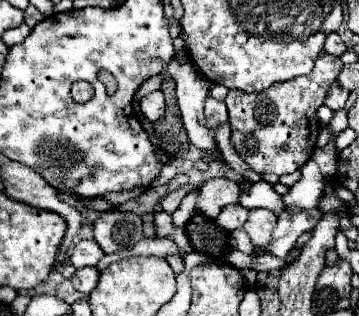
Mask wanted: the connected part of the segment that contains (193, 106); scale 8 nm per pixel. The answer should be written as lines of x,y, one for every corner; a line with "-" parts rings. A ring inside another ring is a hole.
172,60
160,76
146,80
146,82
138,88
138,92
134,94
134,100
142,100
148,92
158,90
158,88
160,88
160,82
162,82
166,76
174,78
176,84
178,84
178,106
180,106
180,114
182,114
184,128
186,128
186,132
188,132
188,140
190,140
196,148
200,148
200,150
212,150
212,152
216,152
216,160
224,164
224,158
222,158
222,154
220,154
220,150
218,150
218,146
216,146
216,140
214,140
210,128
206,126
206,118
204,118
204,100
206,100
206,96
208,96
210,82
200,74
200,70
198,70
194,64
190,64
190,62
180,64
178,60

